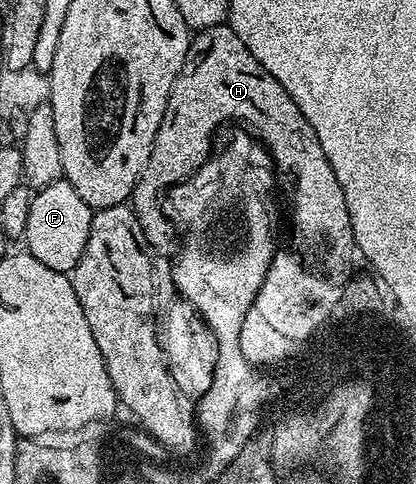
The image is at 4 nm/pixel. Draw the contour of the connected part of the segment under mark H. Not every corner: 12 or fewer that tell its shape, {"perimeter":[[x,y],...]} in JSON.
{"perimeter":[[229,24],[197,30],[128,204],[171,252],[167,190],[225,121],[290,176],[298,249],[356,265],[340,179]]}

